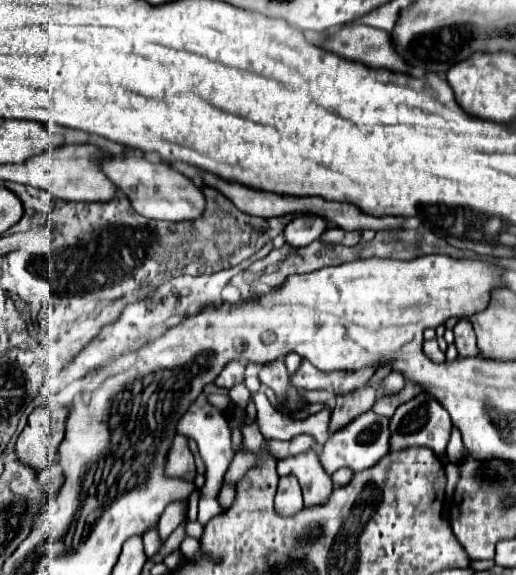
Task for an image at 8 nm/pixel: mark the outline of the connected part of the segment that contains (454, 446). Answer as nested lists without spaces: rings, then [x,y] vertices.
[[[452,428],[450,442],[448,442],[448,450],[446,450],[446,458],[448,458],[448,462],[458,464],[462,460],[462,456],[464,456],[464,444],[462,444],[460,432],[456,428]]]

